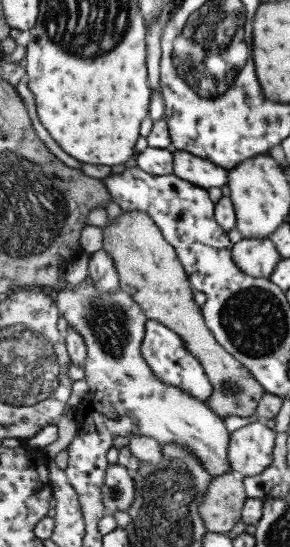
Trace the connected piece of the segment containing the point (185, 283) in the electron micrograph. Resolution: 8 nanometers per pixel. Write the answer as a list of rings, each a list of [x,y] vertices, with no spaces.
[[[122,210],[118,219],[117,223],[102,229],[102,242],[103,249],[108,250],[116,262],[121,288],[134,297],[149,319],[157,319],[181,335],[215,386],[207,404],[220,417],[226,419],[228,415],[250,417],[256,414],[267,390],[239,358],[216,340],[215,333],[204,319],[203,306],[194,298],[196,290],[175,246],[164,238],[163,231],[148,213]]]

